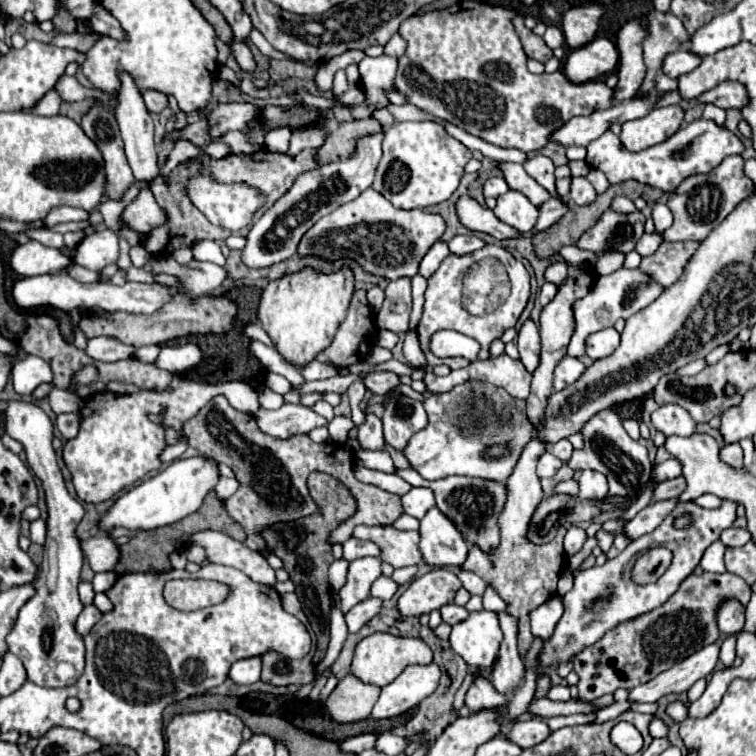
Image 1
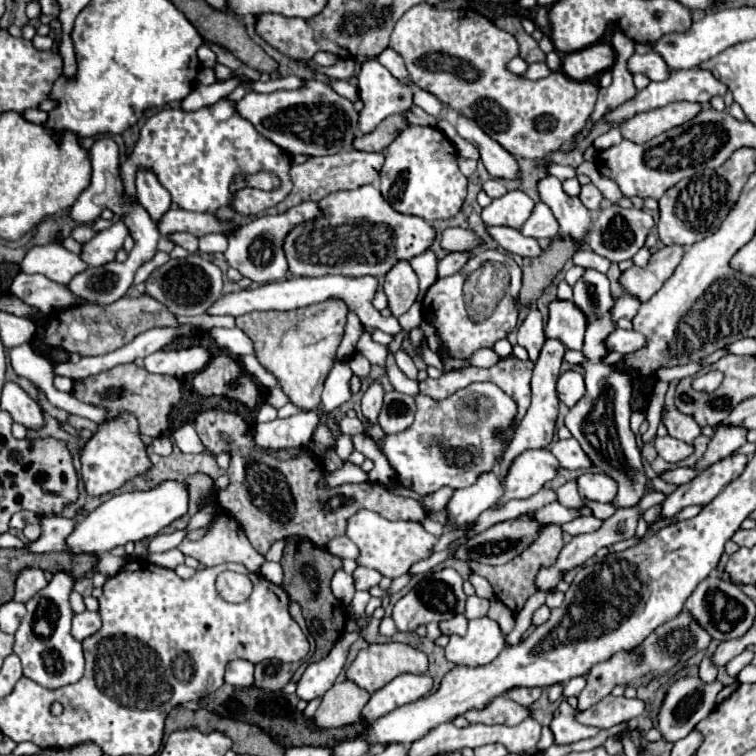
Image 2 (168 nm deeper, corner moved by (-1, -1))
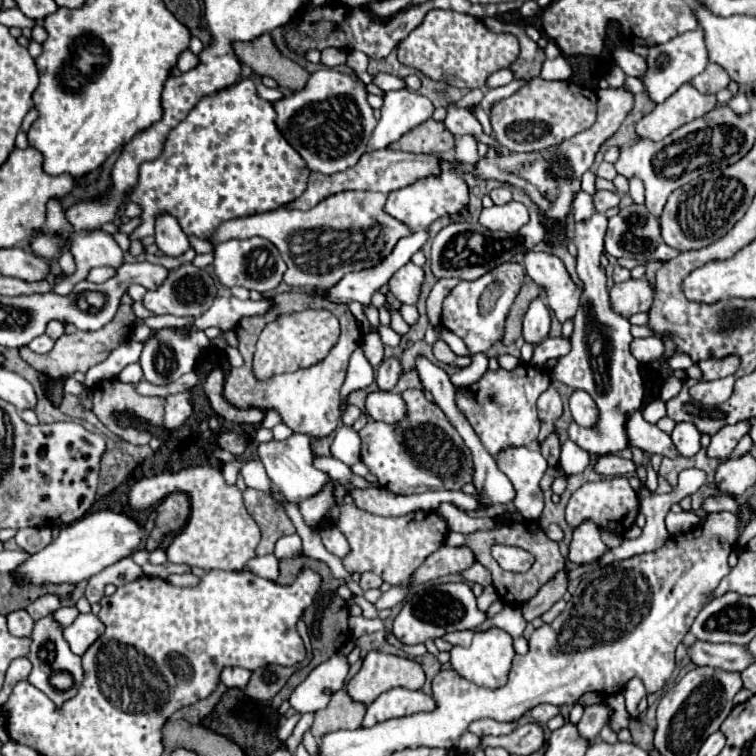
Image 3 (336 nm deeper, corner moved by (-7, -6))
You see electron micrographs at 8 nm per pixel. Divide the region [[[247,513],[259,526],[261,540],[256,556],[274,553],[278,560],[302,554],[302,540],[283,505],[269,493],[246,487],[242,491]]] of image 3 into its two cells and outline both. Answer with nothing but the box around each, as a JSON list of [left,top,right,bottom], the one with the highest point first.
[[242,487,296,556],[274,532,302,560]]

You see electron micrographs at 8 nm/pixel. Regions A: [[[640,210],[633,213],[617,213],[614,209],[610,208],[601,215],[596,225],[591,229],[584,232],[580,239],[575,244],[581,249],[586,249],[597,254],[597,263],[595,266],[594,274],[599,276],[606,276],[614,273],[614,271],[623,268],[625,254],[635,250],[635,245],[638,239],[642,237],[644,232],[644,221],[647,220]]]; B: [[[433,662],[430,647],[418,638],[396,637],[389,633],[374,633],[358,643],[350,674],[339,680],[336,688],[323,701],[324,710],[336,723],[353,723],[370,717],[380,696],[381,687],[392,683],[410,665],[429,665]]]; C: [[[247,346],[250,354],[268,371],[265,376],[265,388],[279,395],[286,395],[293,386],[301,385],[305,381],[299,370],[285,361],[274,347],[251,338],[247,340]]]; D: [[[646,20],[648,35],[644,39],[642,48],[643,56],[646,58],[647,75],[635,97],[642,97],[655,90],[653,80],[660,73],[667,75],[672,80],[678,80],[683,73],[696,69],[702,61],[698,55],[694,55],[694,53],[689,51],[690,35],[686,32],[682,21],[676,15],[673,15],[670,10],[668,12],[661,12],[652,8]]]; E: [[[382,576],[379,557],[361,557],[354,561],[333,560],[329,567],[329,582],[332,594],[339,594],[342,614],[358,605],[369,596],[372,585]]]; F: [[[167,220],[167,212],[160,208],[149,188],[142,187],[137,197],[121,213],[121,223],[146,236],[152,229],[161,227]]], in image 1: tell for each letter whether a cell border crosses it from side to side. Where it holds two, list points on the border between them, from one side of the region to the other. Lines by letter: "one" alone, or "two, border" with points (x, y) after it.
A: two, border (597, 254), (607, 249), (614, 249), (624, 254)
B: two, border (350, 674), (353, 674), (363, 682), (376, 684), (380, 687)
C: two, border (268, 371), (282, 374), (293, 385)
D: two, border (687, 49), (681, 48), (671, 51), (661, 61), (660, 72)
E: two, border (349, 562), (346, 580), (339, 588), (339, 593)
F: one

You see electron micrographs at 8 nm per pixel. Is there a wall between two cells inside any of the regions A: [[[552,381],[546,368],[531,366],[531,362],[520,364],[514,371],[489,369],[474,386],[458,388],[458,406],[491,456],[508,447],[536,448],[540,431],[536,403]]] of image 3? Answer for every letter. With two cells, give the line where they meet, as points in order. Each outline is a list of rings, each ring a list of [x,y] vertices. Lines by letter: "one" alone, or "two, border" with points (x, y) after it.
A: one

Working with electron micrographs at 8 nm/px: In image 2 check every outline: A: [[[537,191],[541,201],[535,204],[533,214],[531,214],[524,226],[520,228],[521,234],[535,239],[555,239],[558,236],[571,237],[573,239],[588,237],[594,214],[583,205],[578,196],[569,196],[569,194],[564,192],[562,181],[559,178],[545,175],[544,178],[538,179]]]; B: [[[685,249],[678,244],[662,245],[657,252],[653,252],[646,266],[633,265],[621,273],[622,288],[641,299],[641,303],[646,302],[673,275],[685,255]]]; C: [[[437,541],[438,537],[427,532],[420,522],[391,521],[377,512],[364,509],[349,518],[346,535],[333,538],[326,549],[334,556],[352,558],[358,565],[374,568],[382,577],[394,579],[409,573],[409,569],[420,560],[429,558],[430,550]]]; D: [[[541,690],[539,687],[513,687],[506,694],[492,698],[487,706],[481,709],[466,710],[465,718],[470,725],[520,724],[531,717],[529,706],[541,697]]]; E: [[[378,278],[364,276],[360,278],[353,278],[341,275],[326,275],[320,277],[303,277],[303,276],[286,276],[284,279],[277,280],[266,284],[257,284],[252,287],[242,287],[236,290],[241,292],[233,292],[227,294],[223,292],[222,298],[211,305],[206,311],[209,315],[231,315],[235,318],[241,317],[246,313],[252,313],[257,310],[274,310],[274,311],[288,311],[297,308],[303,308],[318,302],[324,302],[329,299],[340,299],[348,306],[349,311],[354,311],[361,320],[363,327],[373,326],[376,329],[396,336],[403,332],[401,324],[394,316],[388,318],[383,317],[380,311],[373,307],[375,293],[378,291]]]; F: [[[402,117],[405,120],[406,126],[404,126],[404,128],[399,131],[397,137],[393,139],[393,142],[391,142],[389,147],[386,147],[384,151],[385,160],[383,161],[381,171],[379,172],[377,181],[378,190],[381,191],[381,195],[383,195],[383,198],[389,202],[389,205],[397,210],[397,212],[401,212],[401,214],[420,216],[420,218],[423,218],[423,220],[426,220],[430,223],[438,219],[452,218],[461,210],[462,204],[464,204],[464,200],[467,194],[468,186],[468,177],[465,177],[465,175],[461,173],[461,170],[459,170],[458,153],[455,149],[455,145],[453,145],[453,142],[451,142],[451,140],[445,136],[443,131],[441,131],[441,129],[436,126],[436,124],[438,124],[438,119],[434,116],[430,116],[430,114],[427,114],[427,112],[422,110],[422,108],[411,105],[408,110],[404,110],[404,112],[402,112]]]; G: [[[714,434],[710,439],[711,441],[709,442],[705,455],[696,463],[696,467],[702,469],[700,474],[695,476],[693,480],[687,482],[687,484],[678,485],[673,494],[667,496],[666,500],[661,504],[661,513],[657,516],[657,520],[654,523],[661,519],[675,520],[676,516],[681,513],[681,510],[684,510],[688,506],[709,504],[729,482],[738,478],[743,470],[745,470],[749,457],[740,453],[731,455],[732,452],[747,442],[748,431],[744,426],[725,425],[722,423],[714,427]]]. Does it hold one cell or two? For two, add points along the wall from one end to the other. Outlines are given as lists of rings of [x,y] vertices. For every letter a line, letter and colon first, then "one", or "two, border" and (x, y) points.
A: two, border (541, 201), (550, 209), (556, 219), (560, 235)
B: one
C: two, border (345, 535), (358, 547), (359, 556), (356, 560)
D: two, border (505, 695), (517, 701), (528, 707)
E: one
F: two, border (406, 124), (421, 125), (435, 125)
G: two, border (730, 455), (718, 459), (702, 469)

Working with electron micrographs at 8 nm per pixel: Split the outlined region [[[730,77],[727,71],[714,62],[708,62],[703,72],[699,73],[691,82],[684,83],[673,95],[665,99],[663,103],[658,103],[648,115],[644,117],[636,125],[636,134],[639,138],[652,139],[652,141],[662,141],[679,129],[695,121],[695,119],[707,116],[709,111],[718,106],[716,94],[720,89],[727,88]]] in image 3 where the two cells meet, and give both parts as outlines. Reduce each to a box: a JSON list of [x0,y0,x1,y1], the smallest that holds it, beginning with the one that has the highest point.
[[690,62,729,94],[636,83,718,141]]

